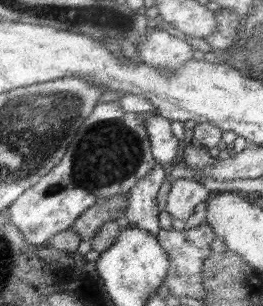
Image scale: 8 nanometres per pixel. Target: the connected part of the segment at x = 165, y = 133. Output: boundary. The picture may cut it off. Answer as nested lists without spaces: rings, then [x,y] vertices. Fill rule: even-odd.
[[[146,114],[146,117],[145,125],[156,161],[162,164],[177,163],[182,155],[182,145],[172,133],[171,121],[158,114]]]

